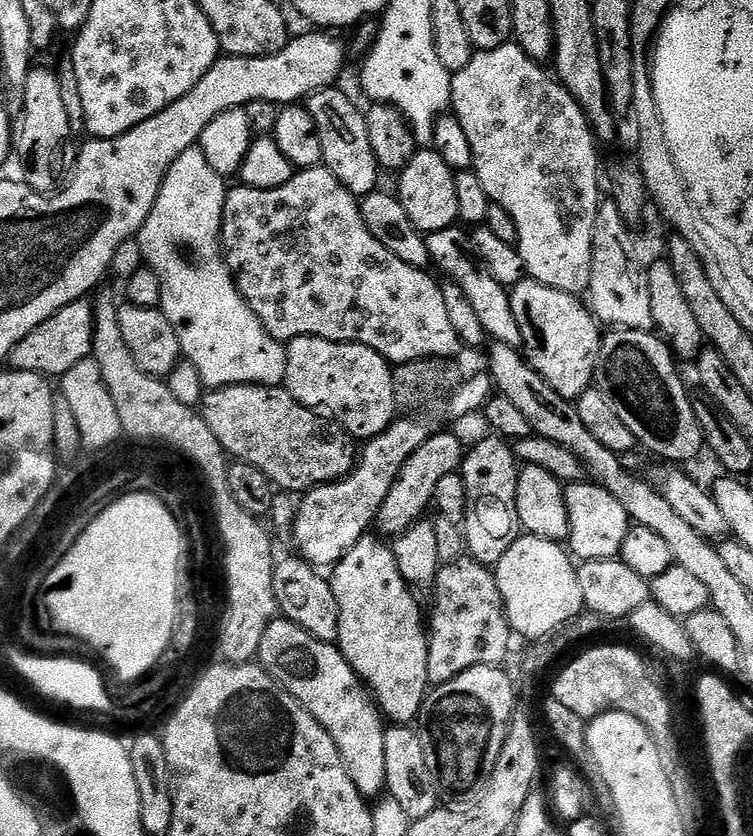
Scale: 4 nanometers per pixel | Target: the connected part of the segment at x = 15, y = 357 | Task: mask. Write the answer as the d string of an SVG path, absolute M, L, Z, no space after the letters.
M87 299L75 300L73 304L58 310L58 314L54 314L46 322L42 322L42 326L38 326L30 334L26 334L26 338L22 338L22 342L18 342L18 346L14 346L14 350L9 354L6 364L13 372L37 372L45 378L59 378L66 374L66 370L70 370L70 366L78 366L78 362L91 357L93 338L93 305Z

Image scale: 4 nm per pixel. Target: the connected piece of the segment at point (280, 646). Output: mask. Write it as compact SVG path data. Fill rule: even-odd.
M277 618L266 634L262 634L258 663L334 738L344 769L362 795L379 797L386 788L386 721L339 647L314 638L286 619Z

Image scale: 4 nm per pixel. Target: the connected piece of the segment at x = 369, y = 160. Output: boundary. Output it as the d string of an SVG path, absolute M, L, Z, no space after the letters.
M333 86L324 88L321 92L315 92L313 96L308 97L306 107L310 118L314 118L314 126L318 130L318 142L322 146L323 167L329 168L338 178L338 182L343 188L354 197L363 198L370 193L377 191L382 175L380 163L374 158L374 149L370 147L370 133L366 130L366 118L362 108L359 108L350 97L344 92L339 92L339 87Z

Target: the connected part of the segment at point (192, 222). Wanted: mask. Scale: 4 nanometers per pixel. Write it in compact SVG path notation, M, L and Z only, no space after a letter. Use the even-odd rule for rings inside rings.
M199 146L187 148L174 162L174 166L170 166L158 198L139 230L140 249L145 265L154 269L162 282L162 302L159 309L166 314L166 318L170 318L178 334L183 359L196 367L205 389L233 387L236 384L259 384L265 388L278 388L286 378L288 353L285 345L274 339L264 329L262 322L258 322L250 306L240 296L240 291L228 273L227 264L222 262L220 227L227 197L225 177L219 176L210 167L210 162L206 162L206 154L202 154ZM184 252L189 252L196 264L191 264L184 257Z

